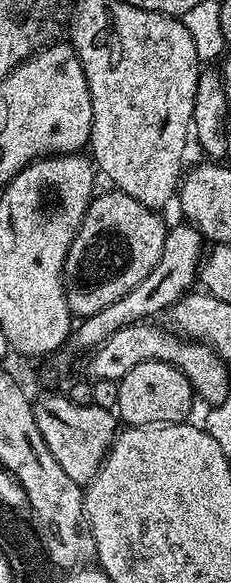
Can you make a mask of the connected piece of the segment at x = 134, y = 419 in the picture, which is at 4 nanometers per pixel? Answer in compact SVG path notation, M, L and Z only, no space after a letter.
M168 362L137 364L118 384L117 414L127 426L166 426L168 422L186 422L192 417L191 405L197 402L197 395L191 389L191 381Z

